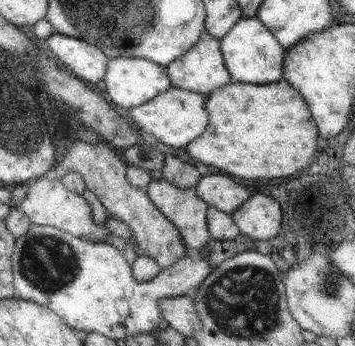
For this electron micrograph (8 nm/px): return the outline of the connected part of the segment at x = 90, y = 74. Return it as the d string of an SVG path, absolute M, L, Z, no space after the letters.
M52 34L46 42L48 42L48 48L58 56L58 60L66 68L70 68L74 76L88 82L104 80L110 60L92 44L86 44L84 40L76 40L72 36L62 36L62 34Z

